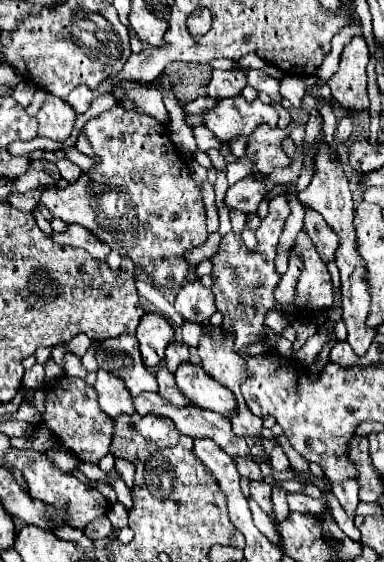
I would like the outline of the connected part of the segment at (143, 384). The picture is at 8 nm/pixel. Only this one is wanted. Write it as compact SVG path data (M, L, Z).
M132 334L100 342L100 346L96 348L96 362L98 368L120 376L120 380L124 380L124 386L128 388L128 392L132 392L132 396L146 390L156 392L158 388L154 374L144 366L140 358L138 340Z

